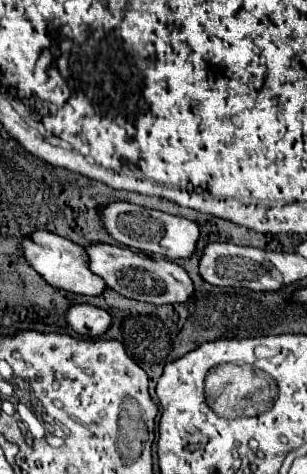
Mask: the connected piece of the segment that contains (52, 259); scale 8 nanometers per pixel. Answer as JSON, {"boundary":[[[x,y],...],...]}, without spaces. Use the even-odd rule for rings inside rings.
{"boundary":[[[36,232],[22,242],[22,252],[30,266],[54,288],[82,296],[100,296],[100,292],[106,290],[104,280],[100,280],[100,276],[96,276],[88,268],[88,254],[84,252],[84,248],[72,244],[70,240],[64,240],[62,236],[54,236],[52,232]]]}

